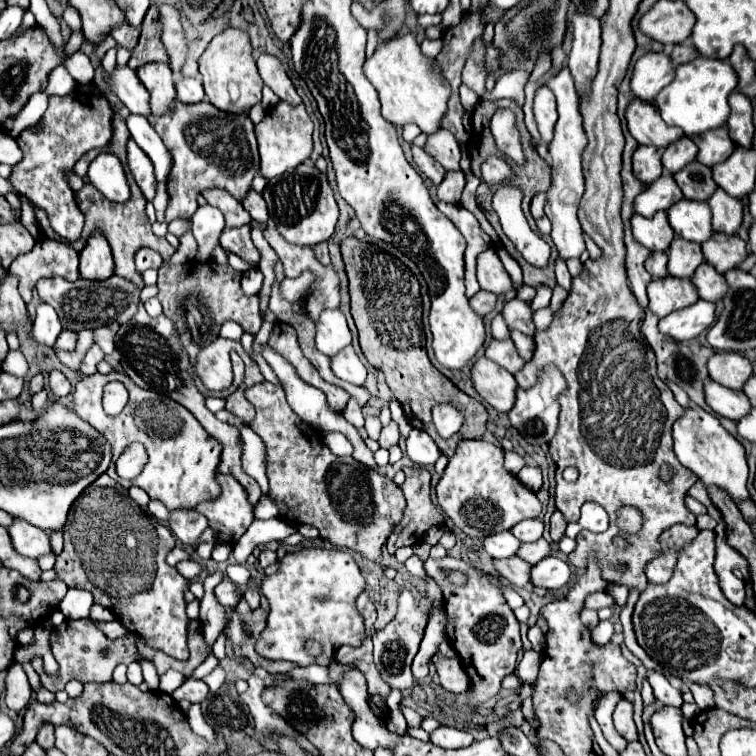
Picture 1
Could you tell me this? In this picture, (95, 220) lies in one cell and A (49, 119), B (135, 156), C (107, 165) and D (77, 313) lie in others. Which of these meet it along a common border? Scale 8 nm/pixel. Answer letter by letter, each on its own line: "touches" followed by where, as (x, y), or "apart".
A: touches (80, 209)
B: touches (142, 192)
C: touches (108, 198)
D: touches (129, 280)

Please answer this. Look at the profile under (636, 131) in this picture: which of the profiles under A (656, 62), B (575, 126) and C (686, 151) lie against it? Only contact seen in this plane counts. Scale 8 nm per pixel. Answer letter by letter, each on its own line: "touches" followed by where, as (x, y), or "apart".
A: touches (642, 99)
B: apart
C: touches (673, 141)

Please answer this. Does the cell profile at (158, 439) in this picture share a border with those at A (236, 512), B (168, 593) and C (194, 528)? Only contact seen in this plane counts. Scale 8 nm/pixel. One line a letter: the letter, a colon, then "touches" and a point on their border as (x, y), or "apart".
A: touches (214, 496)
B: touches (116, 480)
C: touches (182, 507)

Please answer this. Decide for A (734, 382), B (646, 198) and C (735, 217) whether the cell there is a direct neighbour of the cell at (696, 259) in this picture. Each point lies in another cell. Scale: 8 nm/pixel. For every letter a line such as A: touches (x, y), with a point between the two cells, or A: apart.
A: apart
B: apart
C: apart

